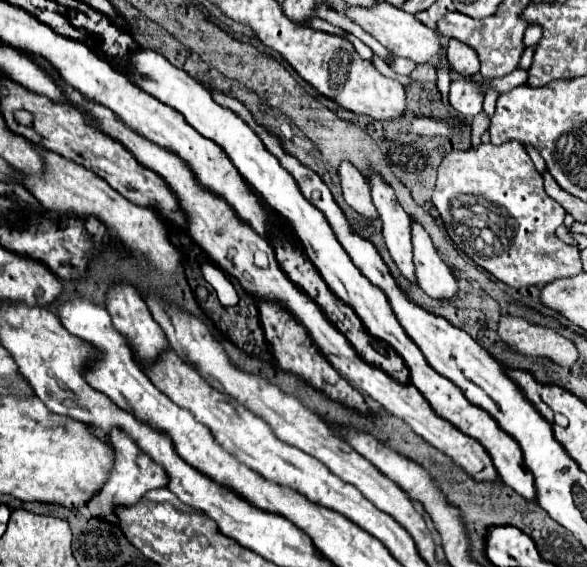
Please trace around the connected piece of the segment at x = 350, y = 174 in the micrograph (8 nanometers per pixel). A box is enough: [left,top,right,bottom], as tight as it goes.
[338,160,378,218]

